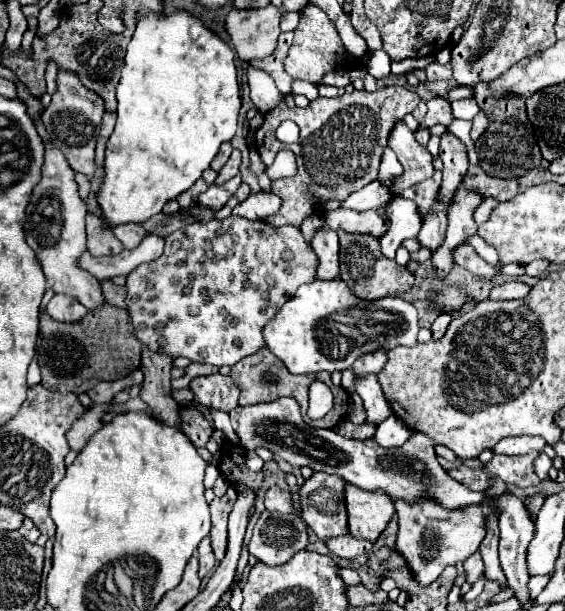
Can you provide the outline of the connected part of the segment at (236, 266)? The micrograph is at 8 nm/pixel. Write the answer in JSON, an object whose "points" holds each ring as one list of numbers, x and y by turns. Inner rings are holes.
{"points":[[229,216,225,220,215,220,211,218,209,222,195,222,189,224,177,232,173,232,171,236,165,238,165,252,161,258,149,262,149,264,141,264,139,268,135,268,129,276,127,276,127,312,131,316,131,324,135,328,135,338,149,346,149,350,153,352,161,352,161,354,169,354,171,358,177,356,185,356,191,362,205,362,205,364,213,364,213,366,233,366,239,360,243,360,245,356,255,354,259,348,265,346,263,342,263,326,277,314,277,308,281,308,287,300,293,298,293,294,297,292,297,288,301,284,313,282,317,274,317,256,313,252,313,248,305,242,303,234,299,228,295,226,281,226,281,228,271,228,269,224,265,224,263,220,247,220,247,218,237,218,237,216]]}

